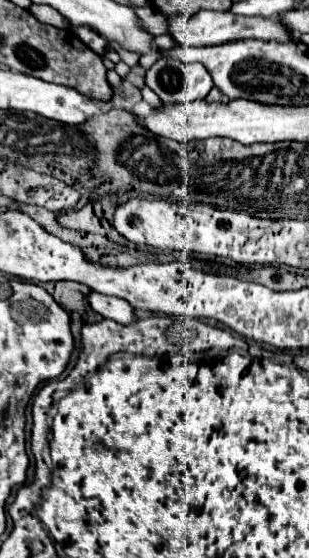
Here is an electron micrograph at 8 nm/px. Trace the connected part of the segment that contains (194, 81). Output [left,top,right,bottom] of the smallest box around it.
[146,57,212,103]

